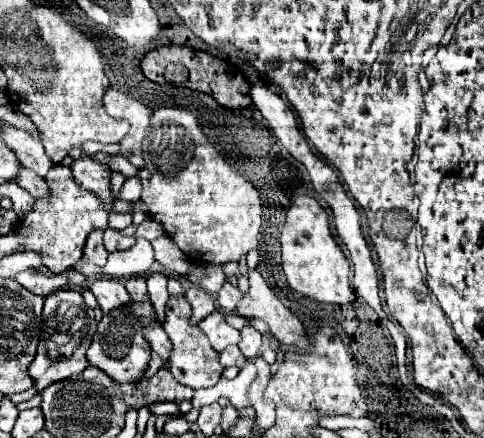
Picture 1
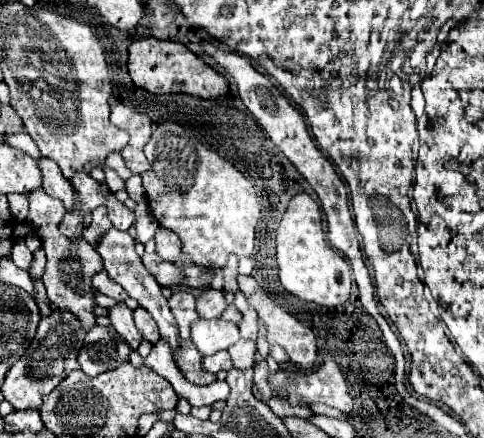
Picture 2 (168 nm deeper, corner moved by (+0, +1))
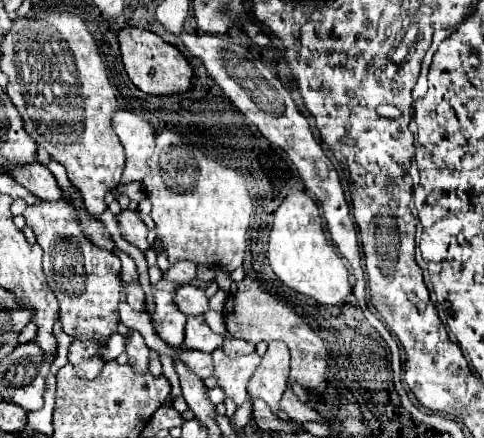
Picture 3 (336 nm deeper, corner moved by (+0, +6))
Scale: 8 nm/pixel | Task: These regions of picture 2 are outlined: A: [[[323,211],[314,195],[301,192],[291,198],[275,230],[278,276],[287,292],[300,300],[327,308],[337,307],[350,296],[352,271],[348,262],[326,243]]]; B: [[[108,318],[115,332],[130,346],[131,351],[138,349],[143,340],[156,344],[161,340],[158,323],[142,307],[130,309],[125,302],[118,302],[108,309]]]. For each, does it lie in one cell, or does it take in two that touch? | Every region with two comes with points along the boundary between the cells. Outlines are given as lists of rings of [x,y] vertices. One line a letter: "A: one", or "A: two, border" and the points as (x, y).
A: one
B: two, border (133, 311), (132, 317), (135, 328), (143, 339)

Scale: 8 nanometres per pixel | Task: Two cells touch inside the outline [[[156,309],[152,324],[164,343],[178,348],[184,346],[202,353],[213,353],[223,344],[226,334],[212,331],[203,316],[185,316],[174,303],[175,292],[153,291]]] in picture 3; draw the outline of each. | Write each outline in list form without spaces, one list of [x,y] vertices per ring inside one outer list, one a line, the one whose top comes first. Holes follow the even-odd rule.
[[[155,290],[153,294],[156,309],[151,321],[154,331],[156,331],[155,334],[174,349],[183,346],[187,316],[179,312],[174,303],[175,292]]]
[[[187,316],[183,346],[202,353],[213,353],[223,344],[226,334],[219,335],[212,331],[203,316]]]

